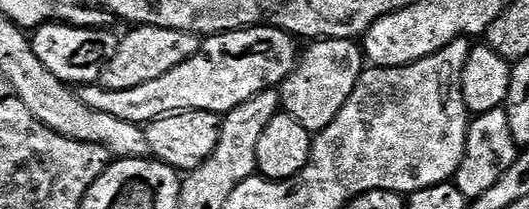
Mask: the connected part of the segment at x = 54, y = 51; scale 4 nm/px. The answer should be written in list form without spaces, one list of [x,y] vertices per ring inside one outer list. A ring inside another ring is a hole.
[[[56,19],[34,30],[30,38],[31,49],[37,55],[37,59],[41,59],[41,63],[45,63],[45,67],[49,67],[53,75],[57,75],[57,79],[66,81],[72,87],[82,87],[98,82],[109,59],[113,59],[121,37],[118,32],[115,34],[110,33],[111,31],[107,27],[77,27]]]

